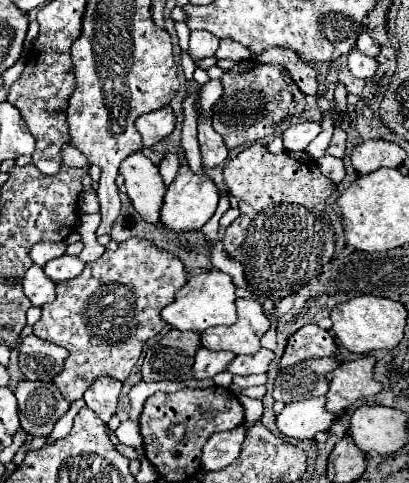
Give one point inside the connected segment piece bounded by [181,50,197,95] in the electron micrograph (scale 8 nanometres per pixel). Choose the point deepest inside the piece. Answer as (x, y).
(187, 64)

